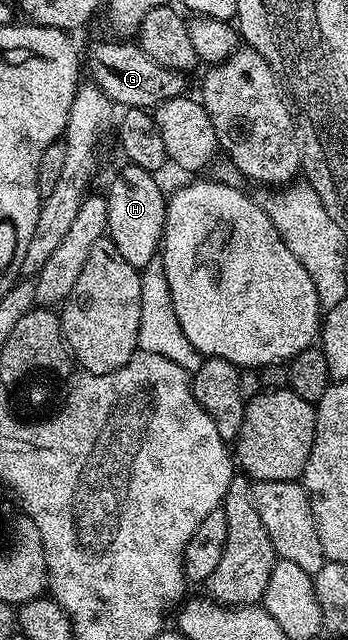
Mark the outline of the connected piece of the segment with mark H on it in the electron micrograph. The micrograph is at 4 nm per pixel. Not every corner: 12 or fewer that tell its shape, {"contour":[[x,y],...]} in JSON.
{"contour":[[124,163],[105,190],[106,235],[129,266],[160,255],[168,197]]}

